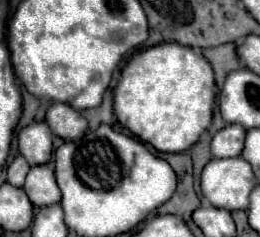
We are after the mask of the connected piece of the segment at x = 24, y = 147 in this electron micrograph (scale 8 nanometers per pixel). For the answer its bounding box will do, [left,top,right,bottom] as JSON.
[19,122,53,166]

